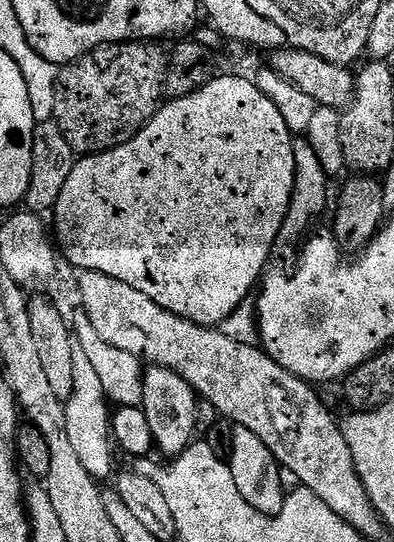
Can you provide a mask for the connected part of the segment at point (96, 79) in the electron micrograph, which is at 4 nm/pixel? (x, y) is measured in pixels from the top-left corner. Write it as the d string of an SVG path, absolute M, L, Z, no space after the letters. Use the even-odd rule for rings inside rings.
M130 41L116 45L101 45L87 55L60 66L55 91L53 120L59 131L71 143L74 154L92 155L127 143L161 108L169 84L169 53L152 41Z

